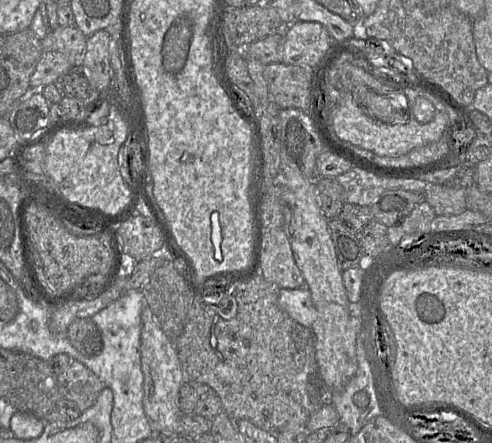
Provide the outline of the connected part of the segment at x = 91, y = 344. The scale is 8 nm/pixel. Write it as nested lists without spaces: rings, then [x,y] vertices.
[[[79,318],[70,323],[67,329],[69,341],[85,357],[98,355],[102,348],[102,336],[91,318]]]

